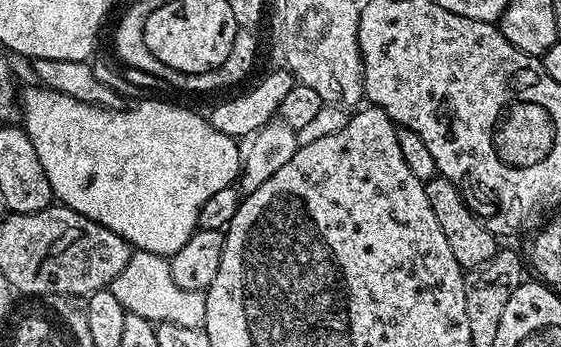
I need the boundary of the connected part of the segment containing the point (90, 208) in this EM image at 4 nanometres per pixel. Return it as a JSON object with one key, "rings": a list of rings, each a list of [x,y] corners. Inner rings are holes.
{"rings":[[[43,86],[25,87],[18,96],[18,108],[24,112],[24,121],[22,127],[28,136],[34,142],[34,151],[38,153],[38,162],[42,162],[42,170],[46,170],[46,178],[50,178],[53,197],[63,207],[74,210],[102,226],[106,230],[114,230],[133,249],[158,254],[165,258],[171,258],[186,242],[192,237],[192,233],[197,231],[200,221],[200,211],[205,202],[218,190],[226,190],[233,187],[234,181],[241,174],[242,169],[242,148],[238,146],[233,137],[222,134],[222,130],[214,130],[211,119],[199,116],[196,112],[191,112],[188,108],[183,108],[180,104],[167,104],[164,100],[144,100],[137,108],[125,106],[122,109],[112,111],[104,108],[100,104],[91,104],[90,102],[79,101],[78,98],[72,98],[69,94],[58,93],[53,89]]]}

